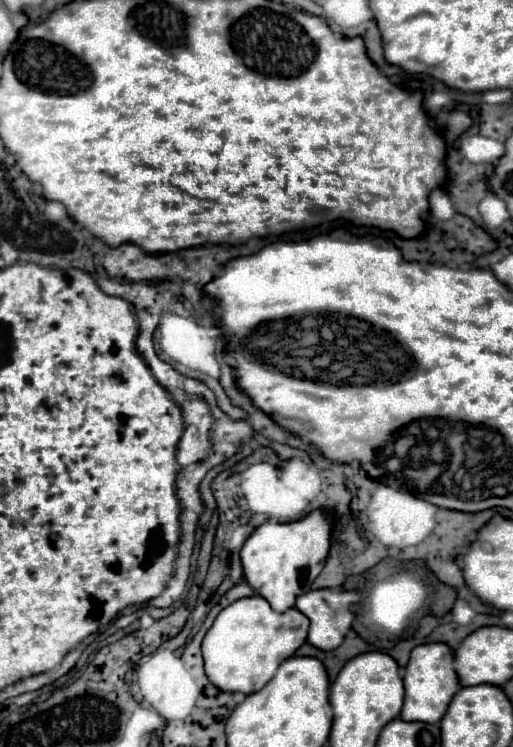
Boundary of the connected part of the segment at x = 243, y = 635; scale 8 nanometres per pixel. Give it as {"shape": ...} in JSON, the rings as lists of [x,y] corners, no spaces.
{"shape":[[[257,594],[235,600],[219,612],[207,632],[207,638],[203,640],[207,678],[211,678],[219,690],[253,694],[275,676],[283,660],[297,652],[297,648],[307,640],[307,630],[309,618],[297,608],[275,612],[271,604]]]}

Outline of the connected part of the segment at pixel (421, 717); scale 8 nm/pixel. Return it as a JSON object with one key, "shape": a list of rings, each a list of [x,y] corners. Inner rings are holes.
{"shape":[[[431,642],[413,648],[409,664],[405,666],[405,704],[401,718],[409,722],[435,724],[447,712],[451,698],[459,692],[461,684],[455,672],[455,652],[445,642]]]}

